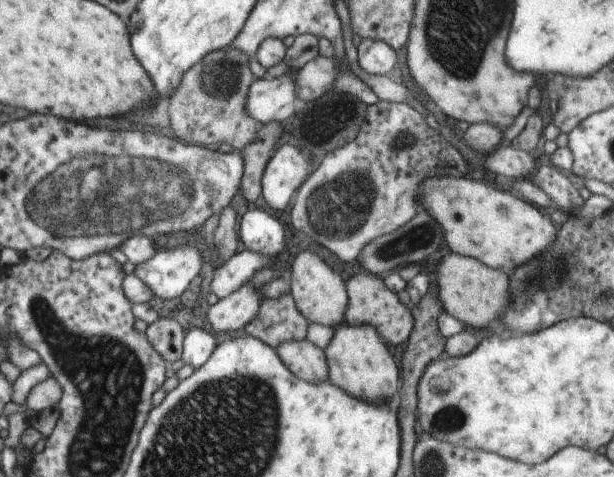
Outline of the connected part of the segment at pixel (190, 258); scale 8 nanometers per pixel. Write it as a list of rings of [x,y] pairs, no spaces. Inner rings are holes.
[[[186,242],[171,249],[160,249],[147,262],[136,265],[137,275],[165,303],[174,302],[201,272],[201,253]]]

